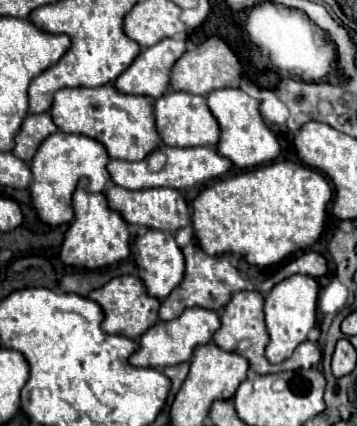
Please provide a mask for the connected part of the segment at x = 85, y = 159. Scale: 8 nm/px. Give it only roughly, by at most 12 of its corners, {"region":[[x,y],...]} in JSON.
{"region":[[49,135],[31,161],[31,199],[50,226],[73,221],[81,177],[105,191],[107,149]]}

